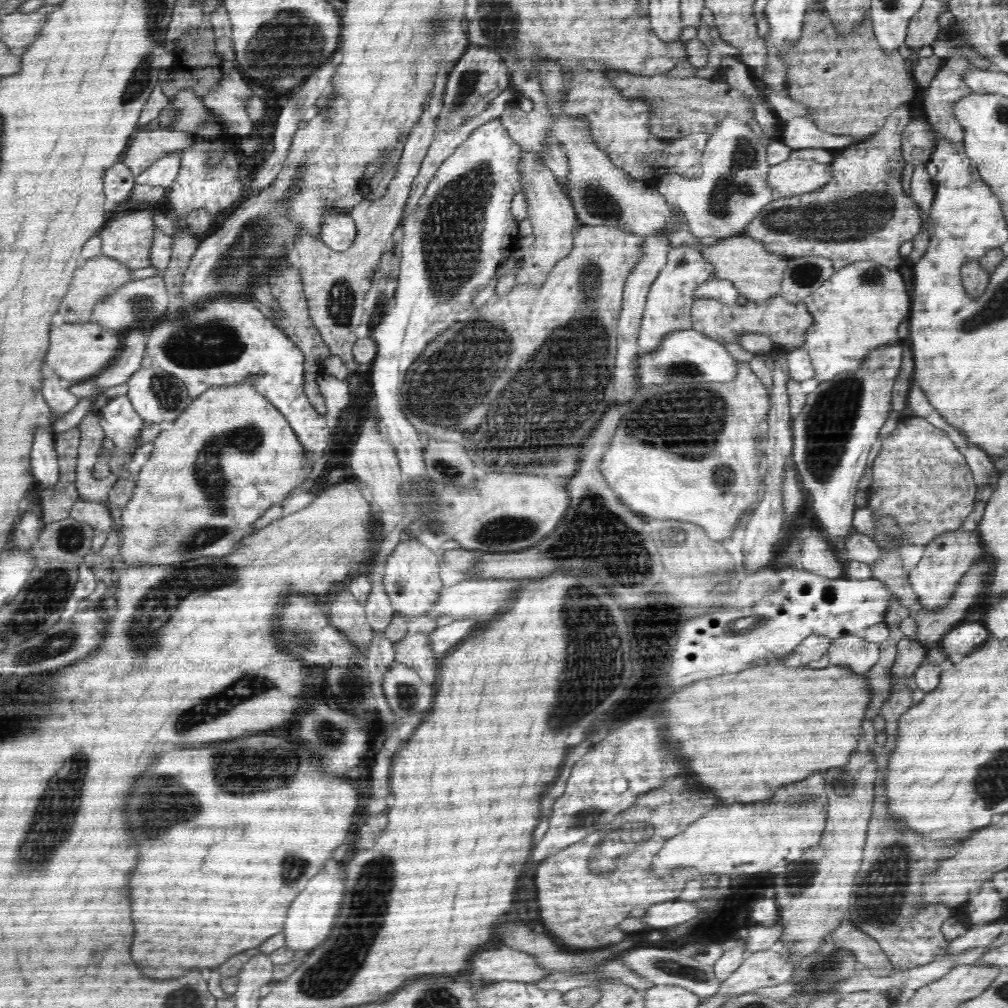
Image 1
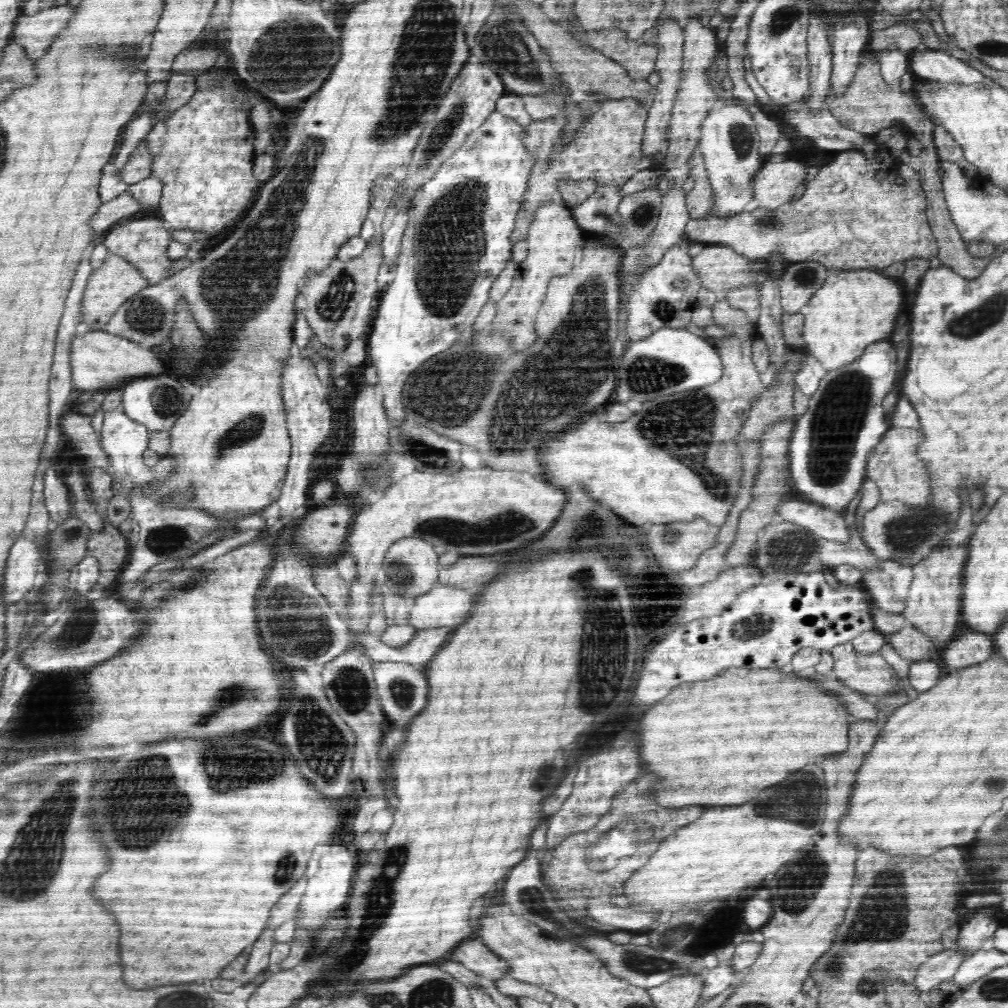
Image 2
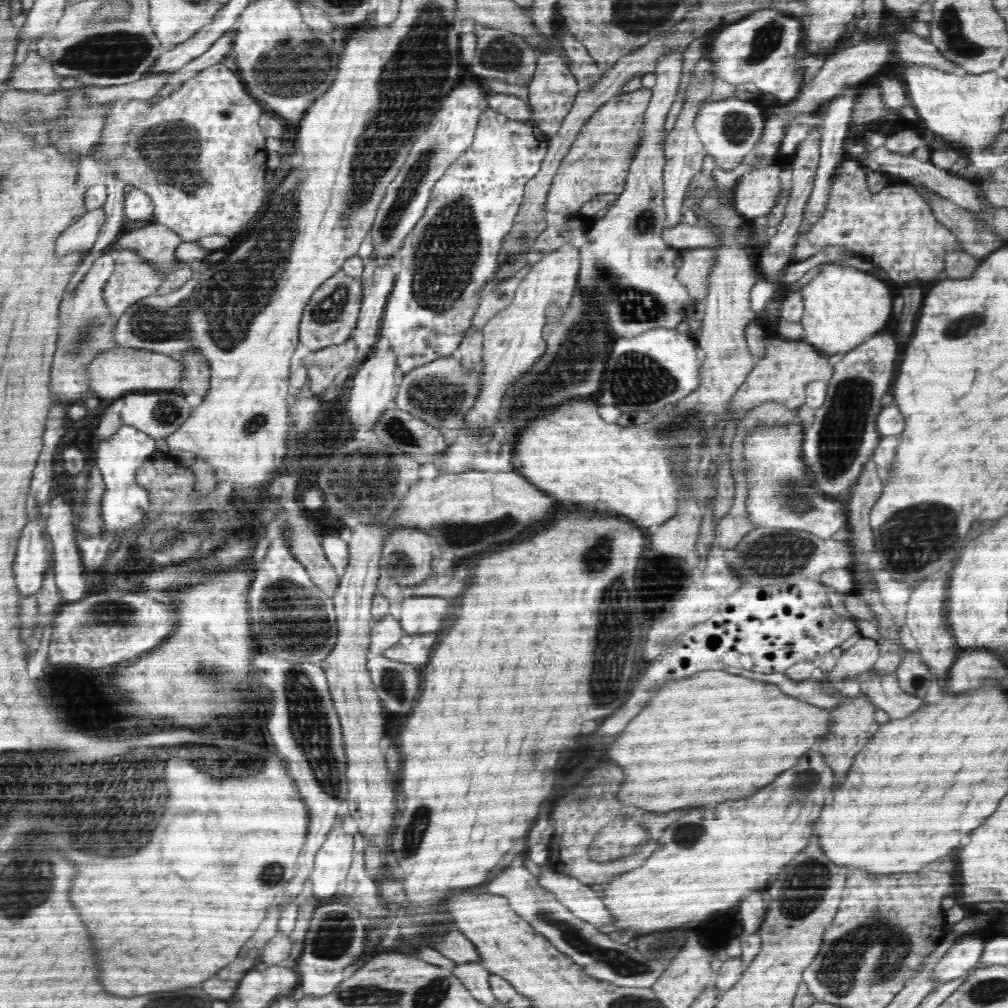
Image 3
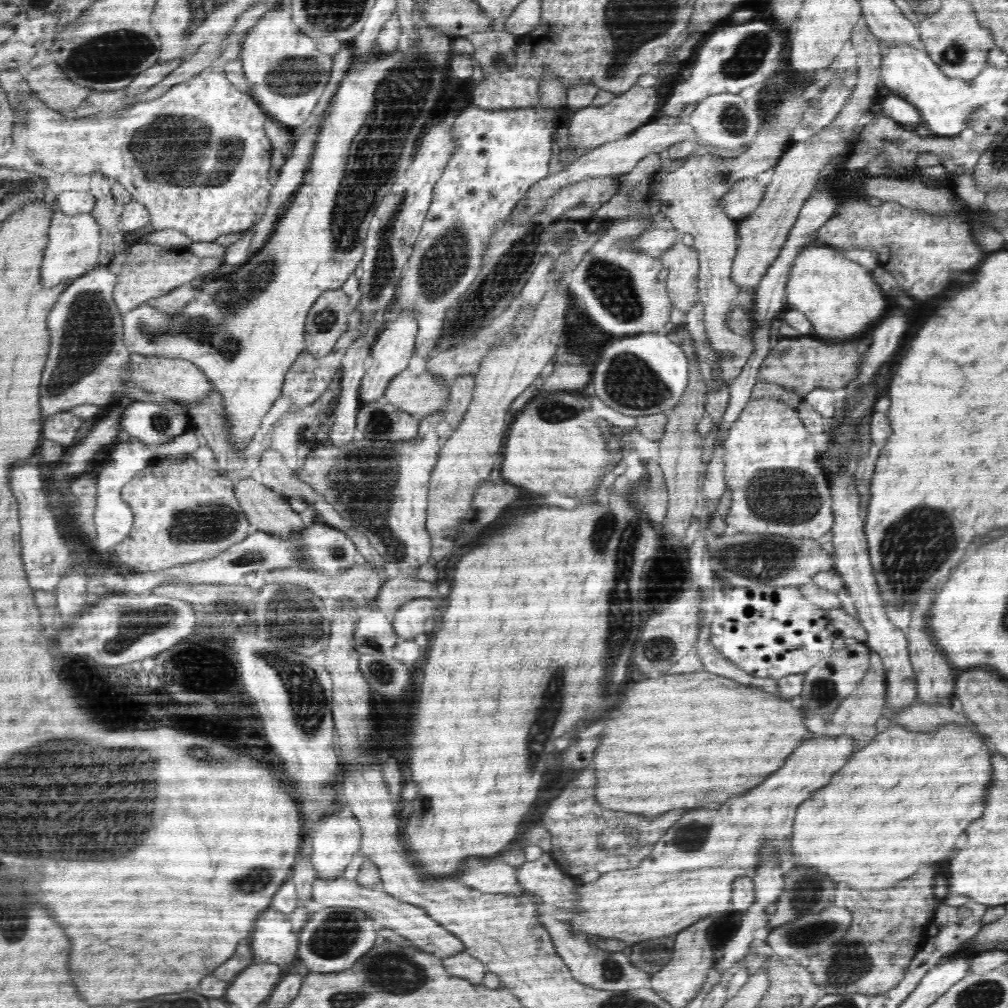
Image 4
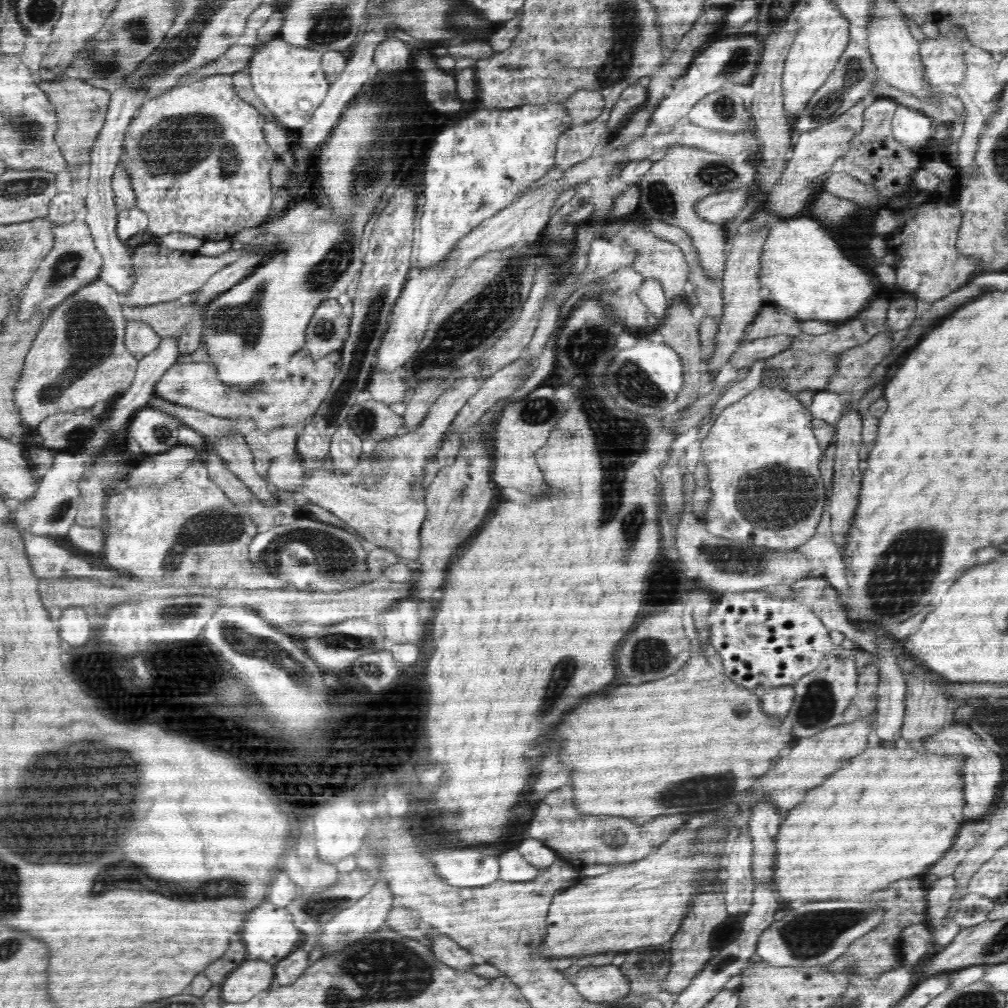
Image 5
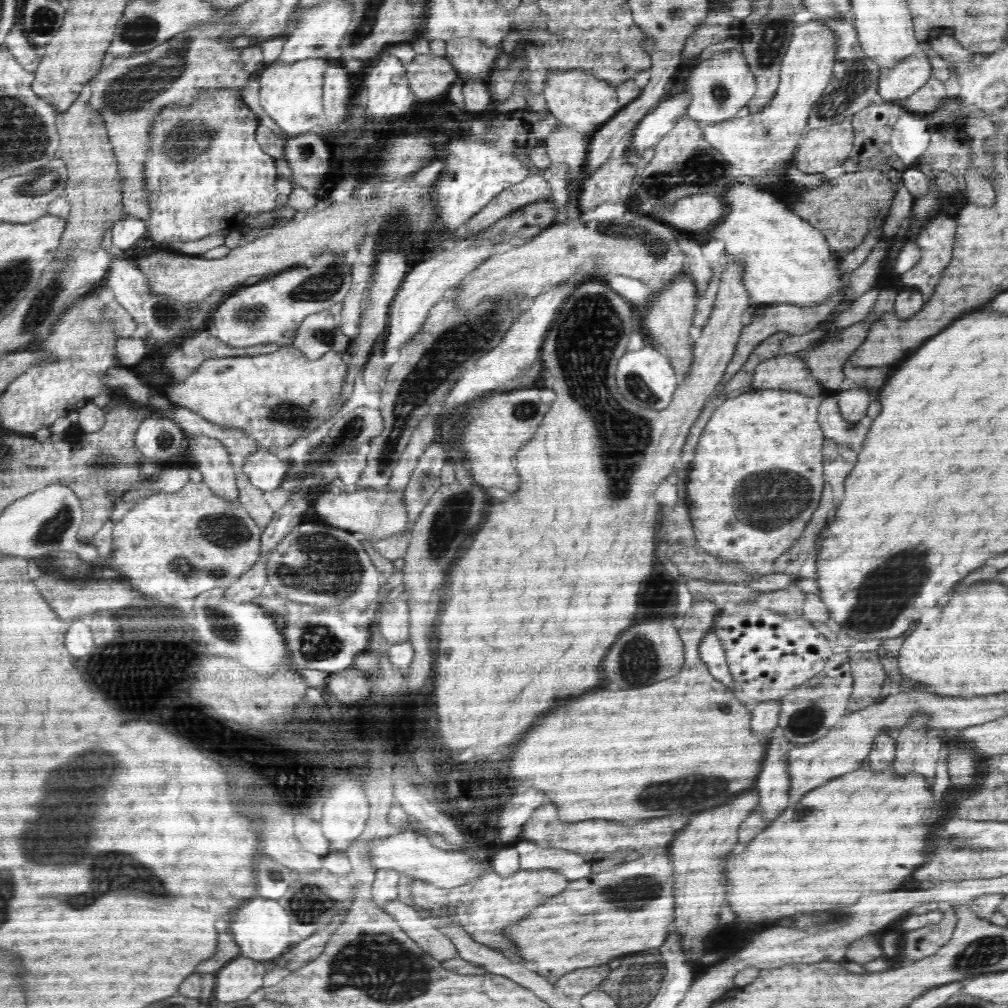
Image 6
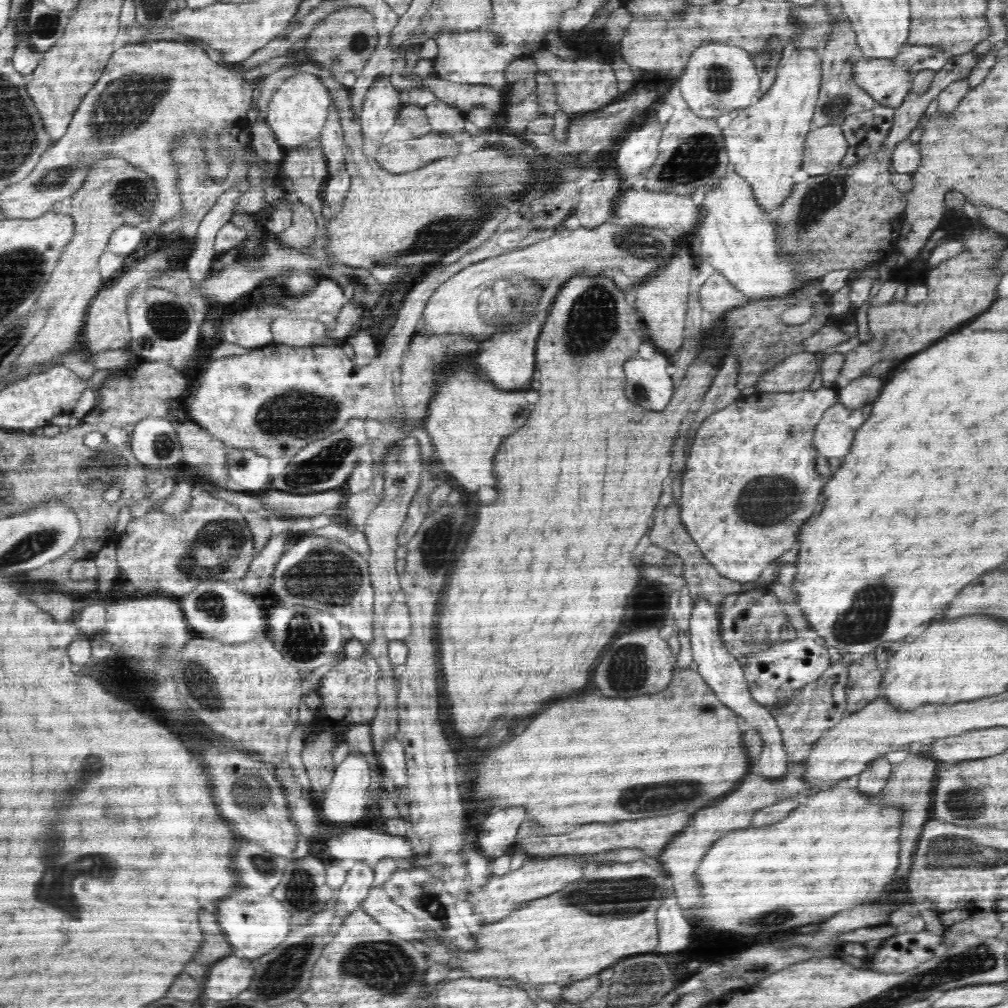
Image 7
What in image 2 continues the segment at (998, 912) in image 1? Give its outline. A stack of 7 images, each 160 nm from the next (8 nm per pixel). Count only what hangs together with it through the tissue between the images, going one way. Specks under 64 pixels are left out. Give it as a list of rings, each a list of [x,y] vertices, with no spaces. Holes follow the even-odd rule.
[[[976,914],[972,916],[960,930],[960,938],[956,939],[957,950],[967,950],[967,954],[974,954],[978,950],[989,946],[990,936],[996,932],[998,920]]]

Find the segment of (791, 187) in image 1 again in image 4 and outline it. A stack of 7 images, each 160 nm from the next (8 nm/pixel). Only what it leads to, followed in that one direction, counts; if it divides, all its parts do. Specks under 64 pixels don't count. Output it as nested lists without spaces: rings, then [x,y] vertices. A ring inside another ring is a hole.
[[[755,177],[744,178],[720,198],[724,214],[730,218],[743,220],[763,199],[766,187],[758,185]]]

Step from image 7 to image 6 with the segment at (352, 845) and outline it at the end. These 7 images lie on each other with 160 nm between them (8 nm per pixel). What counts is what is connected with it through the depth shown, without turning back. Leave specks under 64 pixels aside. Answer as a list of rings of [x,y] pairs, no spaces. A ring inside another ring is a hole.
[[[402,832],[390,838],[382,838],[382,840],[374,840],[368,848],[370,856],[372,856],[372,866],[376,868],[392,868],[398,872],[404,872],[407,876],[418,878],[430,884],[436,884],[438,888],[450,889],[456,886],[462,886],[476,876],[480,876],[482,872],[489,872],[486,870],[491,862],[480,862],[474,858],[468,858],[462,852],[444,852],[438,850],[430,844],[430,840],[422,834],[416,832]]]

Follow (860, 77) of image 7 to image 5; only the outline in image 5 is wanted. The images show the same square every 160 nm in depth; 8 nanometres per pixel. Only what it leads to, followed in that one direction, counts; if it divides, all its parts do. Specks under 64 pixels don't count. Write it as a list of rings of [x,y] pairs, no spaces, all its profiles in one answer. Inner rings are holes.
[[[958,26],[957,35],[941,35],[937,39],[920,42],[920,56],[924,65],[924,80],[934,88],[943,84],[958,86],[964,80],[966,64],[963,58],[971,45],[965,39],[966,32]]]

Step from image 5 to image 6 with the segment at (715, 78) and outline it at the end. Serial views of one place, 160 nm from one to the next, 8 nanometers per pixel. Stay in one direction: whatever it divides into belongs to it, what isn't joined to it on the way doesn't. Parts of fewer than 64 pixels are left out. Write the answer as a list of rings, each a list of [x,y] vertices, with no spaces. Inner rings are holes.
[[[683,90],[653,108],[633,130],[632,143],[627,151],[642,156],[646,148],[656,147],[661,142],[660,138],[664,138],[672,130],[675,122],[687,115],[690,99],[691,94]]]

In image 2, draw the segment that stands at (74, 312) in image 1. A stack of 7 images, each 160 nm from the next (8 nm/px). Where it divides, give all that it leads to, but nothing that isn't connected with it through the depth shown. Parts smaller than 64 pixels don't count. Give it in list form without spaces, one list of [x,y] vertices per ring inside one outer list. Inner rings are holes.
[[[109,255],[98,270],[93,270],[88,278],[88,284],[84,290],[84,300],[80,304],[81,326],[85,324],[92,330],[107,326],[108,321],[114,316],[114,312],[128,300],[128,298],[144,290],[149,282],[144,275],[131,262],[118,255]]]

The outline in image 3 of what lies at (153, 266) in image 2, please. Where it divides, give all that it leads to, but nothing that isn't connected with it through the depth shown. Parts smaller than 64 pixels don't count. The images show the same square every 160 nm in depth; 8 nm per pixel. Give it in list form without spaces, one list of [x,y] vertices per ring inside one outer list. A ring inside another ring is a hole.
[[[154,222],[121,234],[114,243],[115,252],[120,249],[136,251],[140,257],[152,263],[160,271],[160,275],[164,275],[164,282],[156,292],[160,296],[176,292],[192,276],[188,266],[176,270],[176,262],[182,261],[176,261],[175,252],[182,244],[180,235],[168,226]]]

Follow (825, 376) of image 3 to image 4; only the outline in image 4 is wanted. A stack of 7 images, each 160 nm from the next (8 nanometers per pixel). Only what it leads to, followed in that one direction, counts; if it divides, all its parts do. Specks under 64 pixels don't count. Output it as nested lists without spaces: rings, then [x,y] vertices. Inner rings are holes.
[[[813,336],[780,338],[778,344],[763,361],[756,382],[771,382],[788,387],[804,397],[816,388],[832,389],[840,393],[859,374],[864,350],[858,341],[826,343]]]

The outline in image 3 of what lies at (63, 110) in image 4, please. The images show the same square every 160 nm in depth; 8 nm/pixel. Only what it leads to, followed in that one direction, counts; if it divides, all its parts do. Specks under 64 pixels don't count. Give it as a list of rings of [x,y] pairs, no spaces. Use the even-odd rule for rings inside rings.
[[[31,48],[25,61],[12,68],[7,84],[18,90],[52,94],[58,91],[58,80],[60,78],[56,71],[52,70],[52,63],[40,57],[36,50]]]

